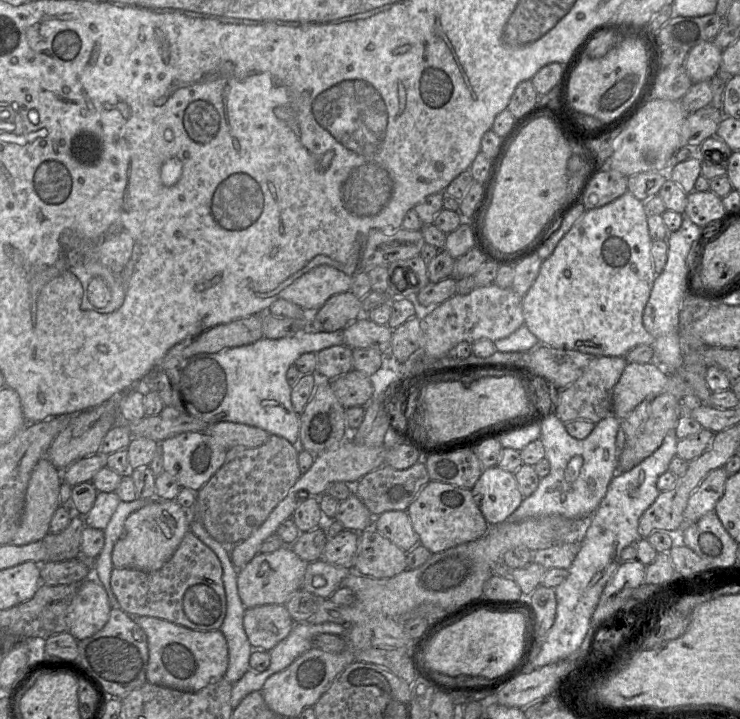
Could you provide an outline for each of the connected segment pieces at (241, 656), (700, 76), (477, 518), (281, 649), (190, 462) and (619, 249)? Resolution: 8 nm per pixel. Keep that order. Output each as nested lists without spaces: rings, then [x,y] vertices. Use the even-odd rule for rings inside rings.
[[[196,519],[192,520],[190,524],[190,531],[195,534],[205,545],[207,545],[219,558],[223,568],[223,584],[226,593],[226,616],[221,628],[219,629],[228,645],[228,668],[225,674],[225,678],[232,684],[240,680],[244,674],[250,669],[249,659],[250,655],[255,650],[249,642],[246,635],[243,618],[245,613],[245,606],[243,605],[237,586],[238,569],[233,565],[231,561],[230,547],[216,541],[204,528],[204,526]]]
[[[713,41],[694,46],[687,54],[684,67],[693,83],[711,80],[720,70],[722,50]]]
[[[430,480],[407,509],[419,543],[432,554],[475,541],[483,537],[490,525],[474,500],[471,489]]]
[[[296,622],[289,635],[269,651],[270,665],[264,673],[275,674],[286,669],[298,657],[313,648],[315,636],[327,633],[344,637],[348,629],[348,625],[332,622]]]
[[[184,432],[160,442],[163,457],[163,470],[178,482],[180,487],[187,487],[197,492],[223,465],[227,448],[204,432]]]
[[[627,191],[610,203],[585,210],[575,221],[571,229],[558,242],[552,254],[542,261],[535,281],[522,298],[524,325],[539,339],[540,344],[545,344],[556,349],[576,350],[594,356],[615,357],[625,357],[632,348],[639,345],[652,346],[654,338],[647,332],[643,325],[643,311],[656,278],[651,257],[652,239],[648,230],[647,218],[648,215],[644,202],[638,200],[633,194]]]

